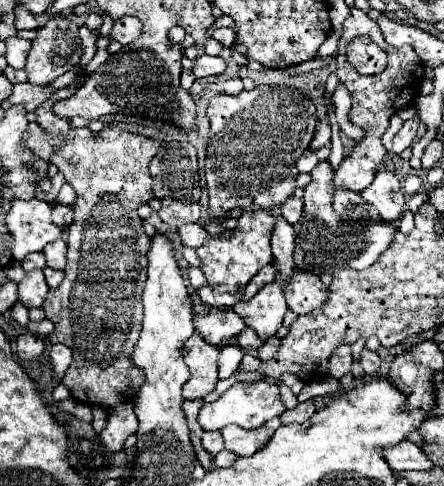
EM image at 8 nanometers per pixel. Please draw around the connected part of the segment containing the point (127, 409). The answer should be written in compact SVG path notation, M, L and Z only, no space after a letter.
M130 402L124 406L110 408L110 418L106 422L106 428L100 432L100 438L104 446L110 452L118 452L124 446L124 440L138 430L138 418L134 418L134 410Z

